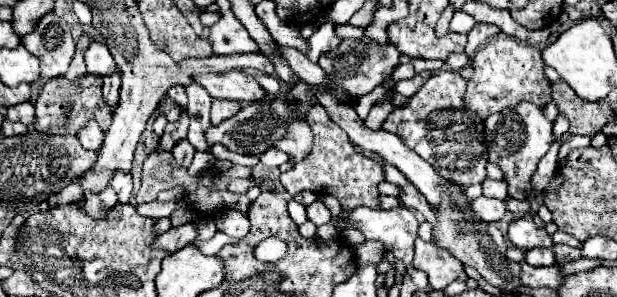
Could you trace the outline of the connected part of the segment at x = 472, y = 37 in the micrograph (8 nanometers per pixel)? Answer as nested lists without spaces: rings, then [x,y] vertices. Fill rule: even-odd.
[[[475,24],[475,26],[471,28],[471,32],[469,32],[469,44],[467,44],[465,52],[467,52],[469,56],[473,56],[475,50],[477,50],[481,44],[485,44],[493,34],[495,34],[495,36],[501,34],[501,28],[499,28],[499,26],[491,26],[491,24]]]

